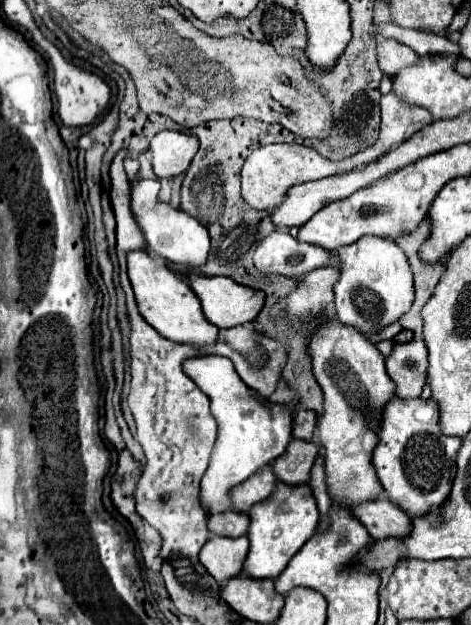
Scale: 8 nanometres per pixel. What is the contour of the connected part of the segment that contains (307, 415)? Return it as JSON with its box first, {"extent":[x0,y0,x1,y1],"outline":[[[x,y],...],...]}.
{"extent":[292,409,318,441],"outline":[[[296,409],[294,413],[294,425],[292,425],[292,435],[296,439],[304,439],[304,441],[312,441],[312,433],[316,429],[318,423],[318,415],[310,409]]]}

